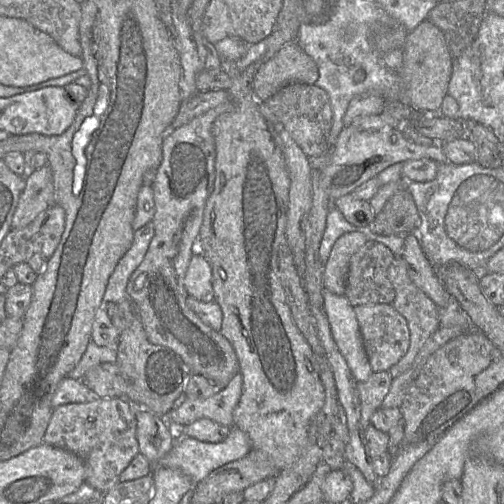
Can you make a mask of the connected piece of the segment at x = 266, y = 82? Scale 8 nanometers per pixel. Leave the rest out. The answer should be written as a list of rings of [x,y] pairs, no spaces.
[[[291,41],[258,68],[252,89],[256,99],[265,102],[287,85],[313,85],[318,78],[319,70],[315,61],[297,41]]]

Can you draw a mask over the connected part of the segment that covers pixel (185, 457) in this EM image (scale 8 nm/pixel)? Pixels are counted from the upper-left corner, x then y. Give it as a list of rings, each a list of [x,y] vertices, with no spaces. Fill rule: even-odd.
[[[231,427],[228,436],[223,441],[217,443],[203,442],[176,432],[176,440],[171,450],[158,461],[157,465],[180,470],[197,485],[213,470],[244,458],[251,450],[252,445],[249,437],[237,427]]]

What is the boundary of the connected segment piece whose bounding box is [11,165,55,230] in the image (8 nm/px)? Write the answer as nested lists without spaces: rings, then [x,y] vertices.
[[[49,166],[35,169],[25,180],[26,185],[13,215],[11,230],[24,228],[40,213],[55,205],[53,175]]]

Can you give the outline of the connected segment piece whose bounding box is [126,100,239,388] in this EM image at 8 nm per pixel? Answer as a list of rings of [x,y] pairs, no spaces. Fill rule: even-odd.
[[[229,100],[174,129],[162,142],[162,161],[151,185],[155,213],[154,235],[148,250],[127,283],[131,299],[148,340],[175,352],[191,375],[201,375],[219,388],[239,373],[236,353],[220,331],[213,330],[186,304],[184,278],[193,255],[200,252],[199,231],[206,201],[215,182],[214,121],[234,109]]]

